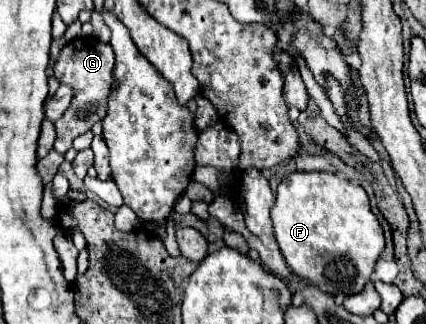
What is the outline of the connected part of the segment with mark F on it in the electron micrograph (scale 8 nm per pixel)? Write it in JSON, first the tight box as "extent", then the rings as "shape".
{"extent":[271,171,385,295],"shape":[[[295,171],[283,177],[271,219],[287,265],[329,295],[359,293],[385,249],[383,229],[369,207],[367,193],[335,173]]]}

